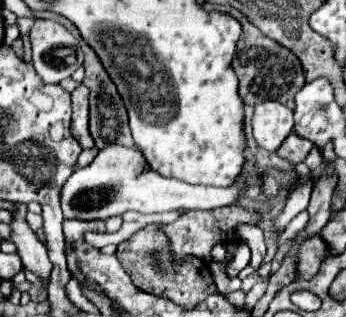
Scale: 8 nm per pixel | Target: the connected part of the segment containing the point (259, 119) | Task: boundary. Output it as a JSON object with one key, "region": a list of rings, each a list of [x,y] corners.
{"region":[[[264,101],[254,107],[254,139],[266,151],[276,151],[282,145],[282,141],[290,135],[292,125],[292,109],[278,101]]]}

